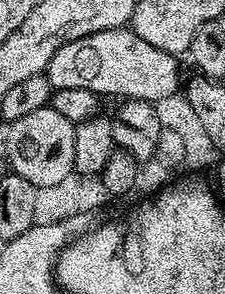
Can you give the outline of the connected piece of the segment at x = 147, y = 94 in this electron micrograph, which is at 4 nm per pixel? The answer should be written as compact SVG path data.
M105 30L64 44L45 68L46 79L54 90L80 88L99 96L111 94L117 100L162 104L165 98L179 93L178 62L175 55L160 52L152 44L144 44L133 30Z

